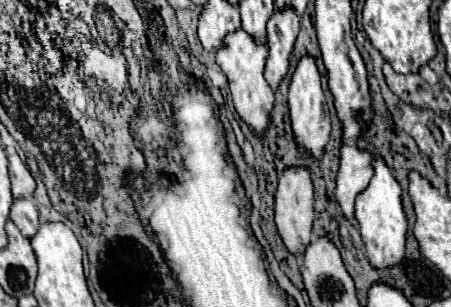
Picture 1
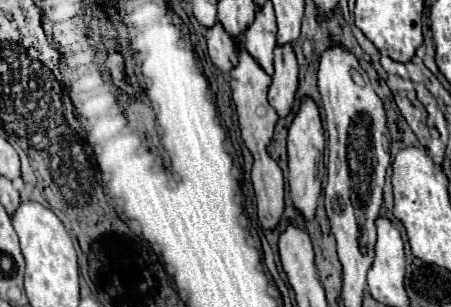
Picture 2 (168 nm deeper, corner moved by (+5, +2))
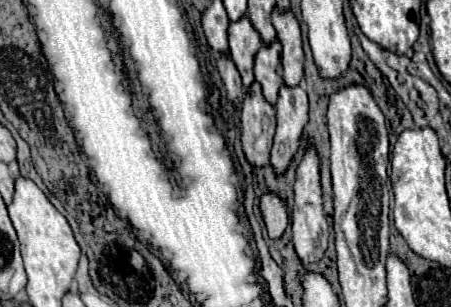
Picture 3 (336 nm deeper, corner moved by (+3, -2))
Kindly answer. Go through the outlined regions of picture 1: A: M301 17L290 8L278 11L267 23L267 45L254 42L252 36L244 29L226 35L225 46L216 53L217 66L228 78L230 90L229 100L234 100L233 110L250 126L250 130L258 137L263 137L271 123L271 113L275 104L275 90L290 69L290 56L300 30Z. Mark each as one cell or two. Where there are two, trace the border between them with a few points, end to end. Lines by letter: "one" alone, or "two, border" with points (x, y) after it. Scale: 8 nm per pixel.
A: two, border (267, 45), (268, 55), (264, 63), (263, 75), (267, 84), (274, 91)

